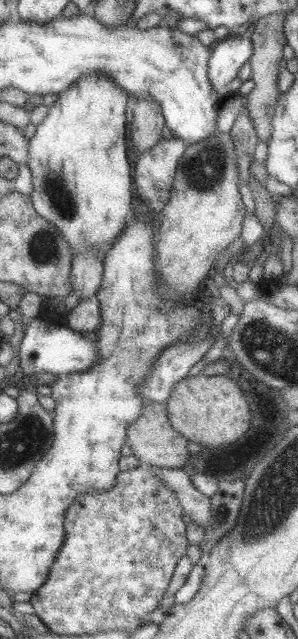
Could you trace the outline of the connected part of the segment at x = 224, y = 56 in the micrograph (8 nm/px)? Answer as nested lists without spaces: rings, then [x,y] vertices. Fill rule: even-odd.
[[[230,35],[217,42],[208,60],[207,78],[212,89],[219,92],[238,75],[242,64],[249,60],[252,44],[249,37]]]

